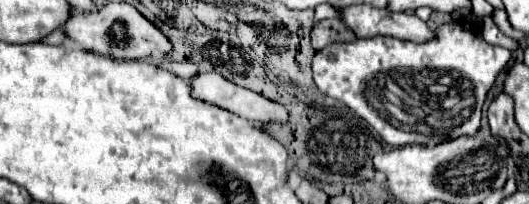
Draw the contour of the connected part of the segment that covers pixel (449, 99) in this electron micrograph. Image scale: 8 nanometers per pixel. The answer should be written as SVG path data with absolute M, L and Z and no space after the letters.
M451 21L447 27L435 29L435 39L425 43L401 41L393 37L355 39L353 43L333 43L313 57L315 85L321 93L345 103L363 121L367 121L379 137L393 147L403 145L437 145L461 135L475 135L479 131L481 107L497 75L511 59L511 51L485 43L479 27L469 21Z

